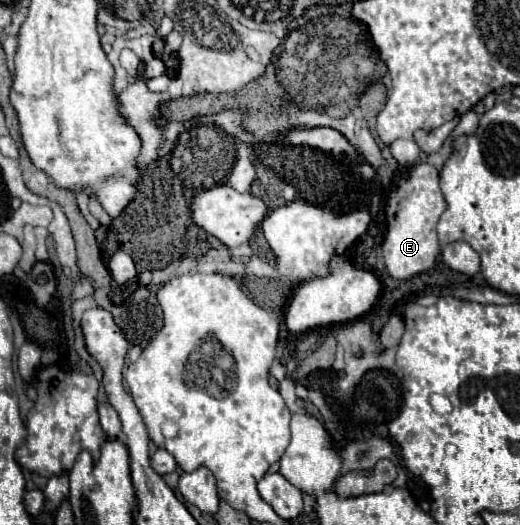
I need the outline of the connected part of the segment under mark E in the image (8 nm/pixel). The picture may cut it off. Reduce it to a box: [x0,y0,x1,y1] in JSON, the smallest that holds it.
[383,162,443,280]

